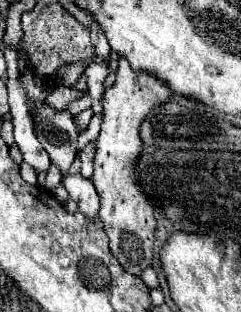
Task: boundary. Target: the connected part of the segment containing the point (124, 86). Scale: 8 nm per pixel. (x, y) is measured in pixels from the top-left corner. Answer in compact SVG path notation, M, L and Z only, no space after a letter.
M125 58L119 60L117 80L111 88L105 90L103 96L103 122L101 132L97 138L97 152L95 152L95 172L93 184L101 196L101 210L99 218L105 226L109 236L109 246L113 256L121 262L125 270L139 276L145 266L151 266L153 260L153 232L155 232L155 208L145 198L145 192L139 186L137 162L141 158L141 138L139 138L139 124L145 114L161 104L167 102L173 92L165 86L163 80L157 80L151 74L131 70Z

